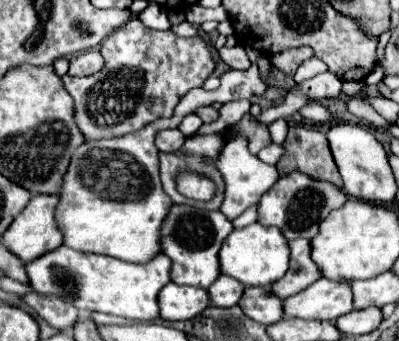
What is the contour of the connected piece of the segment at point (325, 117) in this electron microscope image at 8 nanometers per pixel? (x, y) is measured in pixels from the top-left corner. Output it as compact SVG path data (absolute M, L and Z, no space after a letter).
M306 102L302 108L300 108L300 114L304 116L304 118L308 118L308 120L314 120L314 122L332 122L334 120L334 116L322 106L322 104L318 104L318 102Z

